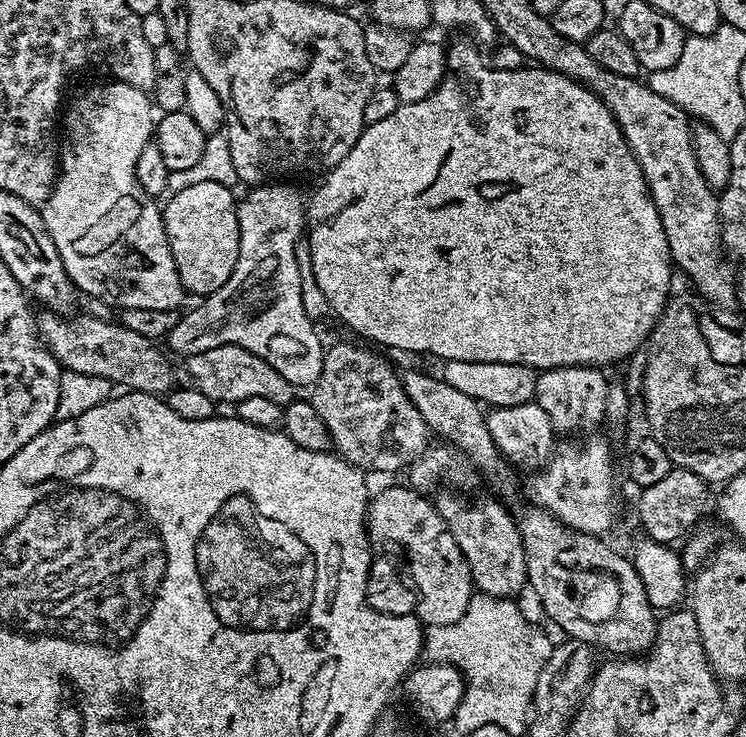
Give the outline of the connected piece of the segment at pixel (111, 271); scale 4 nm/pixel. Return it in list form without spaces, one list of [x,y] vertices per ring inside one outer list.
[[[112,80],[96,84],[81,96],[67,101],[62,112],[62,143],[58,148],[58,179],[50,198],[42,206],[44,225],[58,246],[62,266],[81,293],[93,296],[104,304],[113,304],[116,310],[177,311],[186,299],[178,278],[176,263],[168,245],[161,205],[147,196],[136,177],[138,154],[154,136],[154,105],[149,93],[142,88]]]

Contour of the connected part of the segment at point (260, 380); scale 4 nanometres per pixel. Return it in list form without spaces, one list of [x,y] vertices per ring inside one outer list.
[[[214,346],[214,350],[187,357],[186,364],[194,387],[221,405],[235,406],[246,398],[270,398],[270,402],[287,406],[298,396],[298,392],[292,389],[295,388],[293,381],[282,378],[270,362],[258,358],[258,354],[250,354],[250,350],[242,346]]]

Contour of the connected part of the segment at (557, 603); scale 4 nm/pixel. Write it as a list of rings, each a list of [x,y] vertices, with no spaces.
[[[531,506],[519,513],[518,523],[522,546],[526,550],[527,587],[540,599],[544,612],[573,641],[587,644],[593,649],[613,652],[616,658],[629,654],[644,654],[655,645],[658,616],[648,601],[642,578],[636,573],[633,561],[626,555],[619,556],[598,536],[591,536],[561,524],[551,512],[539,506]]]

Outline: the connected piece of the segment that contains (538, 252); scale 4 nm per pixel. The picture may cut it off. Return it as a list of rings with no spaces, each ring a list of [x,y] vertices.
[[[458,38],[452,46],[448,46],[447,68],[449,77],[444,83],[439,84],[435,92],[430,93],[422,102],[400,104],[388,118],[382,122],[374,122],[365,127],[364,133],[354,142],[354,150],[338,162],[332,171],[323,177],[324,180],[306,204],[306,241],[310,246],[310,262],[312,263],[311,279],[316,279],[316,288],[324,295],[324,300],[336,311],[336,316],[348,328],[353,328],[360,336],[365,336],[373,345],[385,344],[388,348],[401,348],[404,352],[433,352],[441,356],[441,361],[452,359],[465,360],[466,362],[508,362],[525,364],[537,370],[549,368],[579,368],[581,366],[605,366],[616,364],[627,356],[632,356],[636,351],[645,347],[646,341],[652,334],[652,327],[660,320],[664,313],[664,306],[670,299],[668,287],[672,284],[674,273],[672,255],[668,252],[666,230],[662,230],[662,218],[648,193],[646,178],[638,166],[638,162],[628,151],[628,143],[624,141],[622,130],[618,122],[610,114],[608,107],[595,96],[589,88],[584,87],[576,80],[566,78],[562,74],[552,72],[548,68],[539,66],[525,66],[516,70],[498,70],[490,67],[489,63],[481,56],[481,49],[466,38]]]

